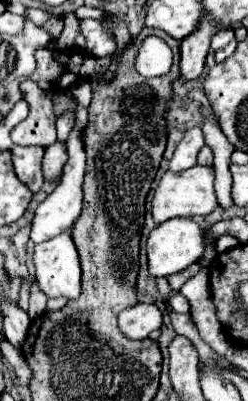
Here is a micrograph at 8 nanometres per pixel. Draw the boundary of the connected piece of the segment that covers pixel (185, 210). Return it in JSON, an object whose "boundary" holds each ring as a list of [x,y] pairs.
{"boundary":[[[193,166],[183,172],[165,172],[153,194],[153,220],[157,224],[163,224],[165,220],[171,220],[177,216],[211,214],[219,206],[215,190],[213,190],[213,180],[215,180],[213,166]]]}

